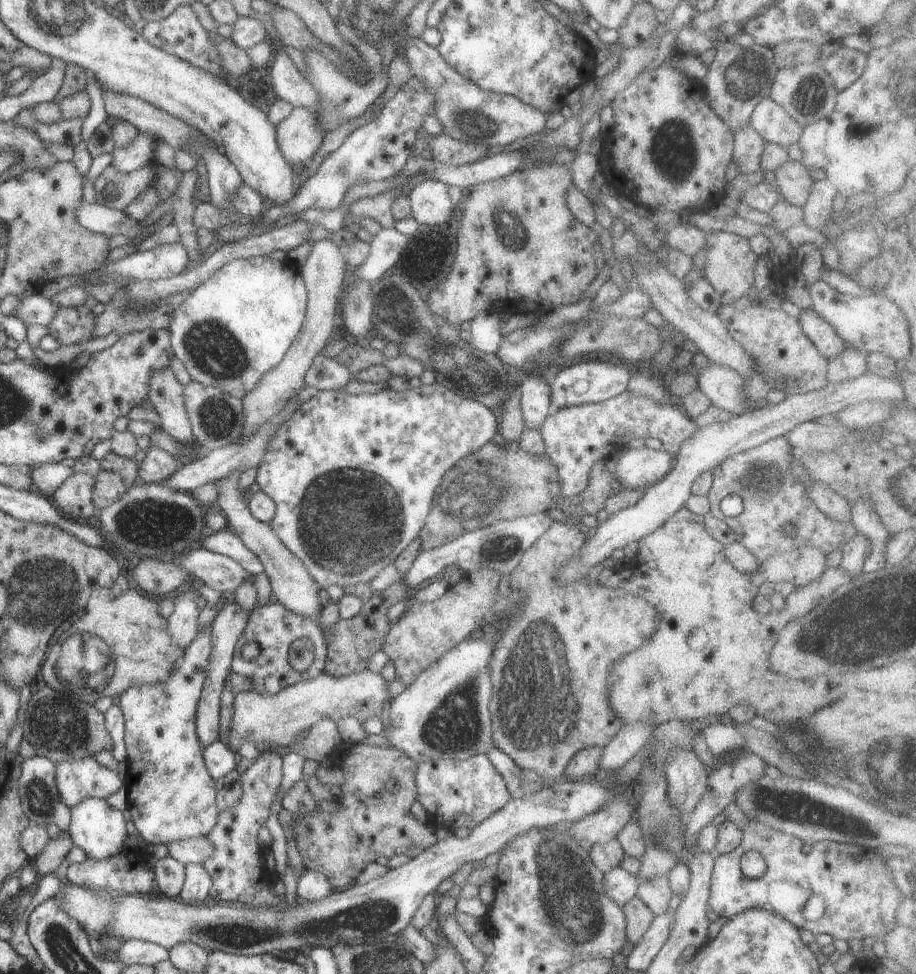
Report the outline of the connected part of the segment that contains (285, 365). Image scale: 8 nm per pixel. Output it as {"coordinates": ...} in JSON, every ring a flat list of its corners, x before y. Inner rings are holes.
{"coordinates":[[325,239,315,241,303,264,298,265,307,291,303,324,299,327,293,342,283,354,279,364,271,370,267,370,263,374,263,378,259,378,259,384,255,384,255,388,241,398,243,430,241,430,241,436,237,438,237,443,243,442,243,438,251,436,261,424,271,420,281,410,288,398,291,398,295,392,304,386,303,377,307,368,311,366,311,361,315,358,315,355,326,346,331,334,335,300,339,296,339,288,341,288,347,266,345,251,337,247,337,244,332,240]]}

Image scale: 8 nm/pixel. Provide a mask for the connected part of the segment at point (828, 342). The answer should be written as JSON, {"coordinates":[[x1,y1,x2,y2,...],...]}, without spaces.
{"coordinates":[[813,308,801,309,799,318,797,319,803,334,811,340,817,352,821,354,827,361,827,358,833,358,833,356,839,358,839,352,845,348,845,344,841,342,838,336,835,336,833,328,821,320,821,318,815,318,815,312]]}

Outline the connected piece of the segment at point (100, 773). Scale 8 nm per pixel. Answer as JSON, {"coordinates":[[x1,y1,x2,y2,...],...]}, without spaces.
{"coordinates":[[92,756,56,764,55,782,59,800,69,808,84,798,105,799,124,786,117,770,99,765]]}

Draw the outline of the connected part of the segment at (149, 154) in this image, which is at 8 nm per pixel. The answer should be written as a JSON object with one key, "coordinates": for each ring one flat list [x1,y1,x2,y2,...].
{"coordinates":[[137,130,135,138,137,142,127,144,127,146,114,149,111,152,110,165,115,166,117,172,133,172,133,170,140,168,143,164,153,159,153,152,159,140,153,134,141,132,141,130]]}

